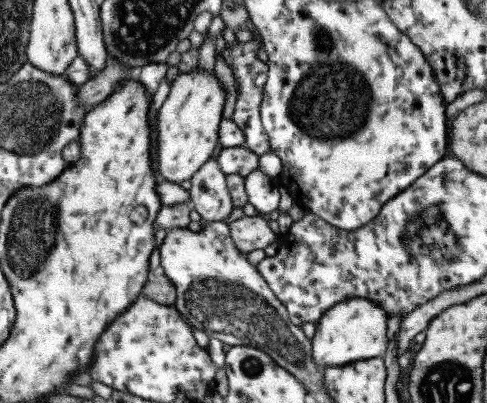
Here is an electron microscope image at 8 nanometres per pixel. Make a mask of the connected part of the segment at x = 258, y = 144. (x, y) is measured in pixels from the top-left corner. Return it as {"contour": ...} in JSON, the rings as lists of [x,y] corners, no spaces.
{"contour":[[[259,35],[248,42],[237,41],[236,45],[232,46],[232,49],[225,47],[221,55],[229,65],[234,79],[239,84],[231,120],[242,130],[244,134],[243,145],[245,148],[252,151],[257,157],[262,155],[262,153],[266,153],[269,148],[267,135],[264,133],[259,118],[259,105],[262,99],[263,85],[267,76],[267,64],[256,58],[258,43],[261,43]]]}

